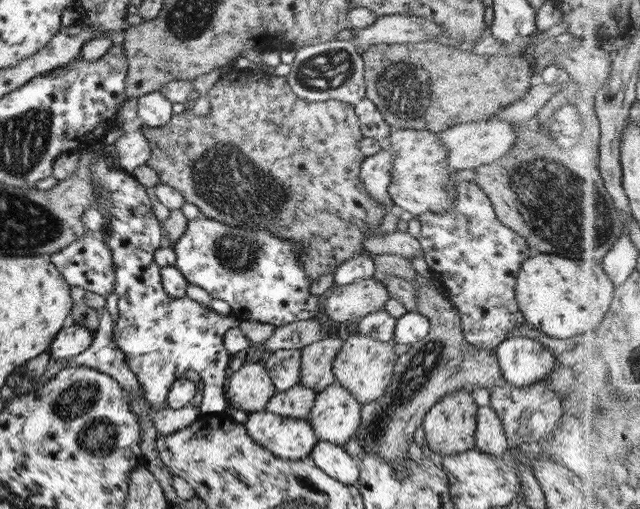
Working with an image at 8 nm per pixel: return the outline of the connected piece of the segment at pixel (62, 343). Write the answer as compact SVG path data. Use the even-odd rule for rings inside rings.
M72 324L69 327L61 327L54 336L54 339L47 347L51 359L56 361L70 359L82 353L92 341L93 333L88 327Z

